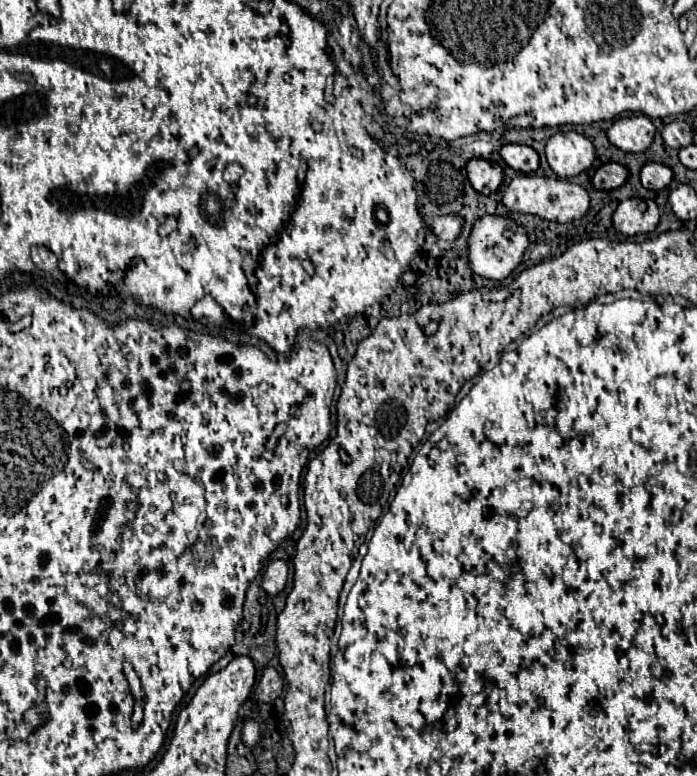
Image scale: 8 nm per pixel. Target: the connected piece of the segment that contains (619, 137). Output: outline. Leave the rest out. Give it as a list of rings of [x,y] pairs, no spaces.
[[[641,114],[617,120],[607,132],[609,142],[623,152],[645,152],[651,146],[653,136],[653,122]]]

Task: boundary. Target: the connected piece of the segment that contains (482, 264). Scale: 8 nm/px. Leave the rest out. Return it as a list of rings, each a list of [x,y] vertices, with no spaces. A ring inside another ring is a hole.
[[[485,216],[475,224],[469,236],[469,266],[483,278],[505,280],[521,264],[521,256],[527,246],[529,238],[525,236],[525,230],[513,220],[501,216]]]

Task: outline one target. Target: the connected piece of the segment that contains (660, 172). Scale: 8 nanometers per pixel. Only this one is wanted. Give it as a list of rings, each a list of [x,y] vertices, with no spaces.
[[[649,162],[649,164],[645,164],[641,168],[639,180],[641,180],[643,188],[647,188],[647,190],[663,190],[663,188],[667,188],[671,184],[673,172],[671,172],[671,168],[663,166],[663,164]]]

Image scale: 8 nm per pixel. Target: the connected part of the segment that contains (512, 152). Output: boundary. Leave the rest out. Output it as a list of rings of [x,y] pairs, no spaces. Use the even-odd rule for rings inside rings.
[[[505,144],[501,148],[501,158],[505,160],[507,166],[511,166],[517,172],[529,174],[539,168],[539,156],[533,148],[523,146],[523,144]]]

